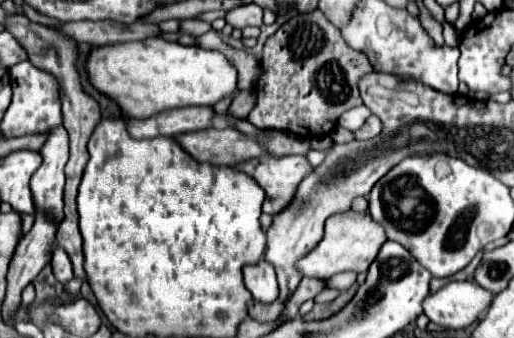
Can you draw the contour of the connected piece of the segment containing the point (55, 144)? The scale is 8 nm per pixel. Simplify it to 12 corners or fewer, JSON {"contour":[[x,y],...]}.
{"contour":[[65,127],[49,131],[31,177],[35,213],[63,223]]}

